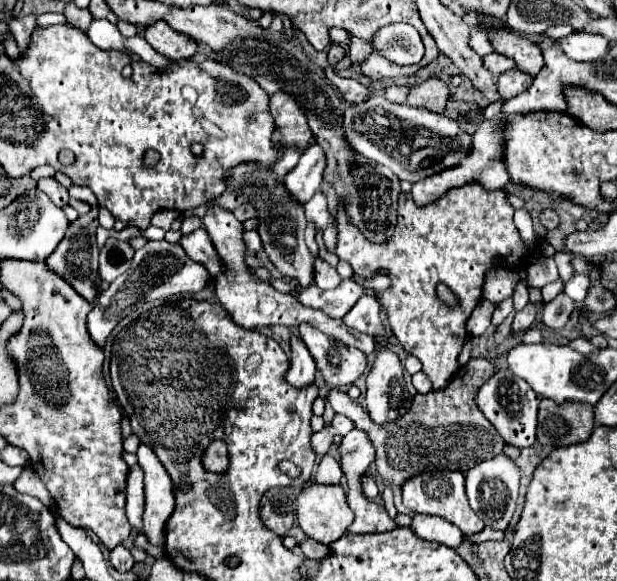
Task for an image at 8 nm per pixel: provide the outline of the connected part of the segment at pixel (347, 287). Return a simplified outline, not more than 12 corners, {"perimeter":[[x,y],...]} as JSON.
{"perimeter":[[346,278],[328,292],[314,284],[298,288],[296,300],[342,318],[364,294]]}

